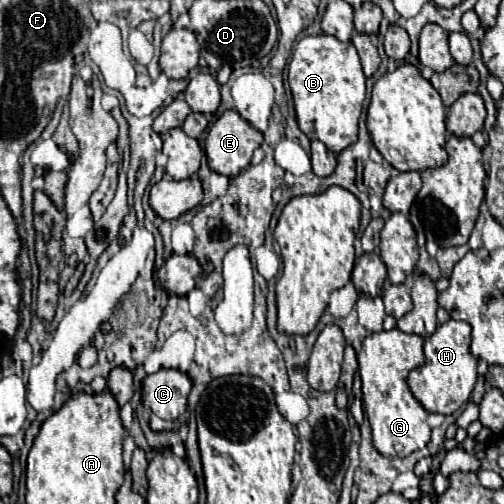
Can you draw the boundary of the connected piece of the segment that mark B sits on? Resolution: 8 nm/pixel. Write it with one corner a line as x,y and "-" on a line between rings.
326,33
302,37
288,65
288,83
294,97
298,127
334,153
346,149
354,143
354,137
358,137
358,119
366,99
364,81
358,53
350,41
342,43

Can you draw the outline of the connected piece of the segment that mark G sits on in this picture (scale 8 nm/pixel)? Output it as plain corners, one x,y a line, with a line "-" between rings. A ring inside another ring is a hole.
398,327
390,329
390,331
380,331
380,333
372,333
362,341
362,351
358,353
358,363
360,363
360,377
362,377
362,393
364,393
364,407
366,407
366,415
372,427
372,443
374,447
386,455
386,457
406,457
418,449
424,449
426,443
430,441
430,427
426,423
428,419
428,411
414,399
414,395
408,389
406,377
412,369
416,369
416,365
424,363
424,337
418,335
408,335
402,333

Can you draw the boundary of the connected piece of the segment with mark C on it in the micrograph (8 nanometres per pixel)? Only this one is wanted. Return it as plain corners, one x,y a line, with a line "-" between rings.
160,369
142,381
142,405
150,413
152,431
176,431
180,429
180,415
186,411
186,399
192,389
192,381
178,369

